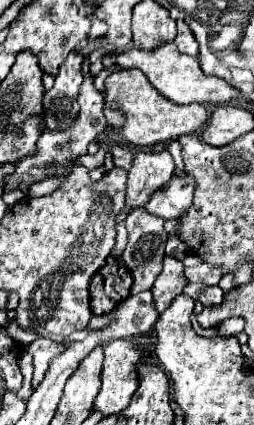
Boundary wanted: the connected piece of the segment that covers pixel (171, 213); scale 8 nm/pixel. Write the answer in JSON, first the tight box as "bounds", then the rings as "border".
{"bounds":[145,174,195,220],"border":[[[173,174],[171,182],[161,192],[153,194],[153,198],[147,202],[145,210],[155,216],[161,216],[165,220],[179,218],[191,206],[193,190],[195,190],[195,180],[189,174],[187,176]]]}

